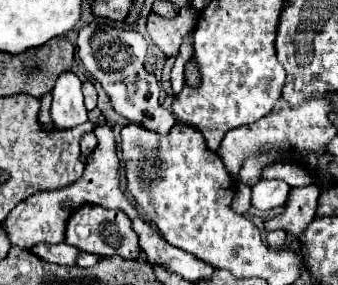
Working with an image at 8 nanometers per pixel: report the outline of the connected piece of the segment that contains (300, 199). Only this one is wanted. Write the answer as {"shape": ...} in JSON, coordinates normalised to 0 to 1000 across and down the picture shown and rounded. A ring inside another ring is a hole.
{"shape":[[[941,649],[864,660],[858,691],[852,691],[852,712],[840,726],[840,747],[822,754],[822,761],[793,768],[781,782],[781,796],[840,804],[858,832],[870,832],[876,846],[888,846],[888,832],[899,825],[905,796],[929,768],[941,684],[947,684],[947,656]]]}

